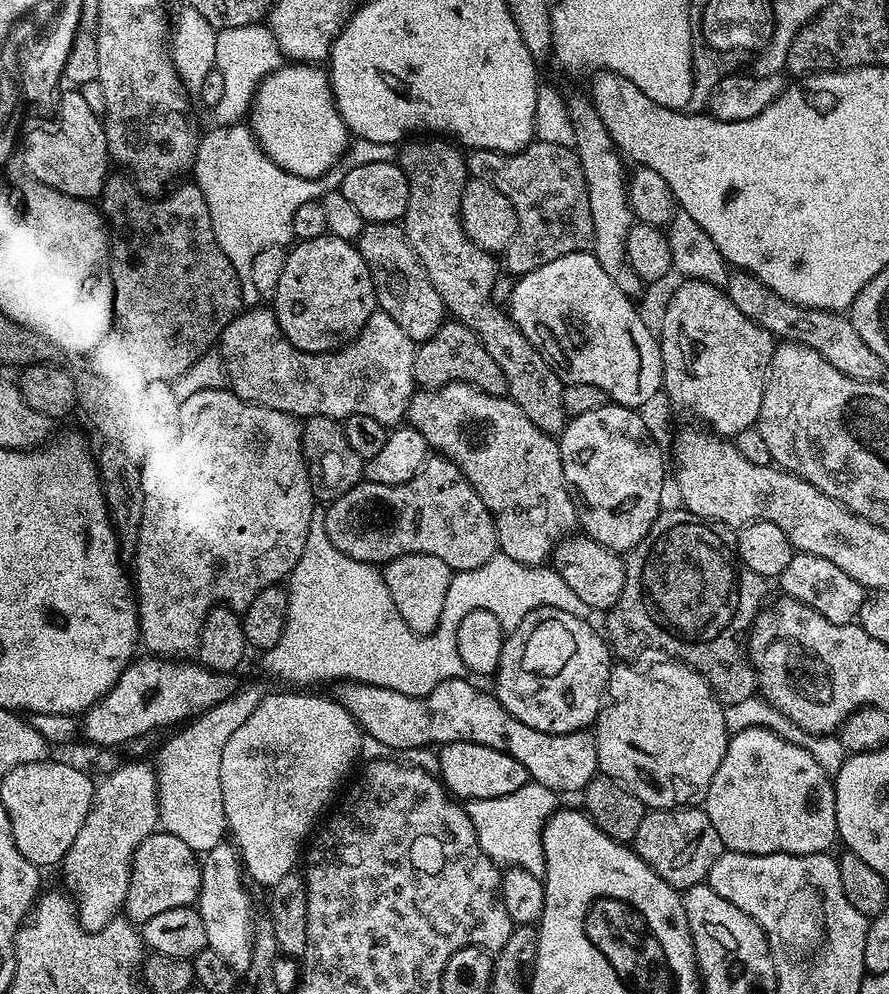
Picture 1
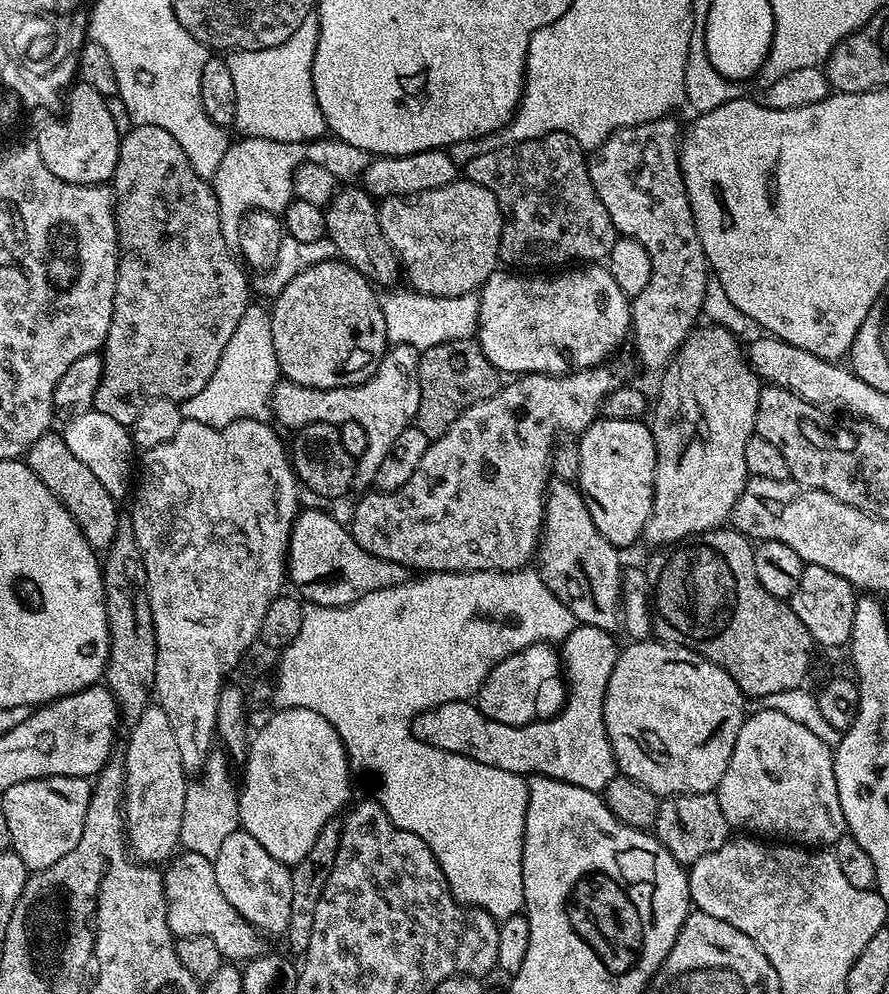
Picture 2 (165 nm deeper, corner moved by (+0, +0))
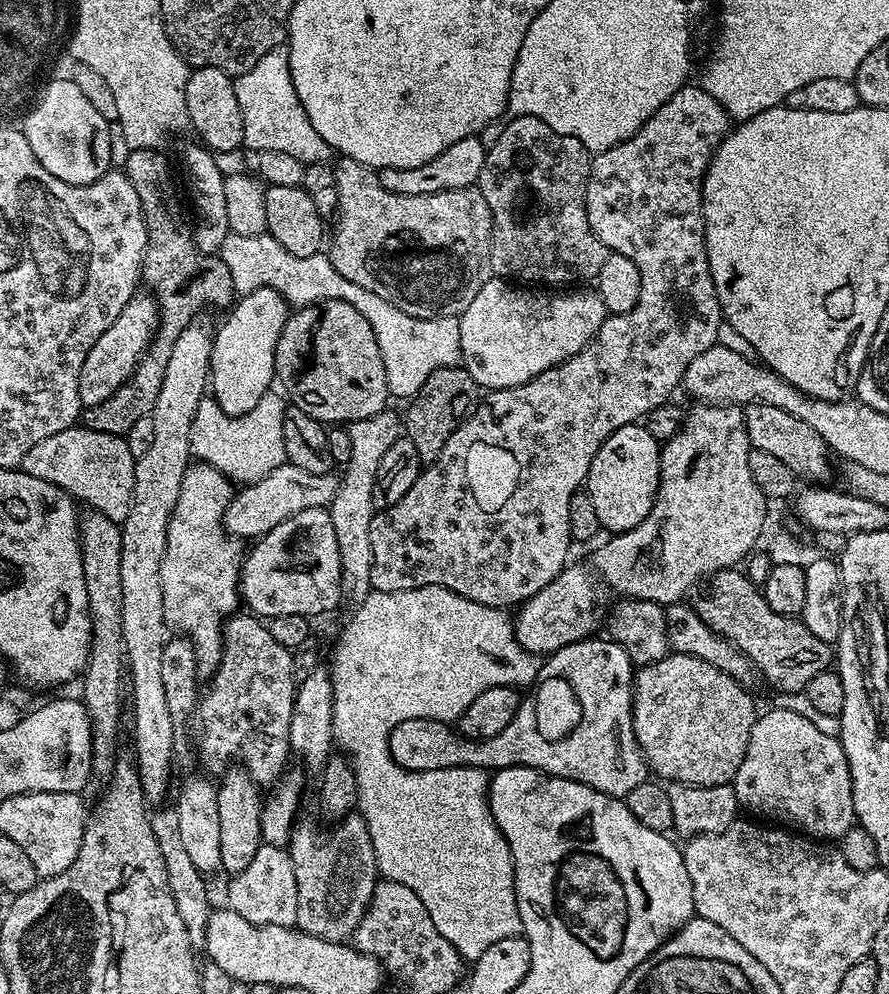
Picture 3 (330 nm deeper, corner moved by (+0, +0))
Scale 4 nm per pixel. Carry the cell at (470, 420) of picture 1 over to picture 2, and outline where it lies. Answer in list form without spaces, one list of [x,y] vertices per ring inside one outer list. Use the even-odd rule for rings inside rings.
[[[553,479],[544,498],[544,526],[534,557],[542,582],[574,614],[581,624],[598,626],[615,633],[622,624],[620,610],[620,581],[622,579],[621,553],[594,526],[590,510],[580,495],[579,487],[567,480]]]

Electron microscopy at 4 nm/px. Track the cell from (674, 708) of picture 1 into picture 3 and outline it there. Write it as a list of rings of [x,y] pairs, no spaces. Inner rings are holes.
[[[681,652],[663,656],[658,662],[653,664],[645,664],[637,667],[634,672],[632,681],[632,725],[634,726],[634,734],[636,741],[640,747],[640,753],[644,755],[645,765],[649,769],[652,768],[657,772],[659,779],[664,782],[675,782],[677,784],[701,784],[702,786],[714,786],[715,784],[731,784],[732,779],[736,777],[738,766],[742,762],[742,758],[746,754],[746,742],[750,742],[750,730],[754,726],[758,715],[756,704],[752,701],[753,693],[742,687],[742,685],[730,678],[726,674],[722,674],[722,670],[718,670],[718,666],[710,666],[710,662],[702,662],[702,658],[694,658],[687,656]]]

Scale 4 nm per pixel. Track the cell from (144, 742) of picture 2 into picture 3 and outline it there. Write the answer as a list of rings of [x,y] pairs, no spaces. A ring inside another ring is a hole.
[[[193,322],[187,328],[182,330],[170,350],[170,358],[166,362],[166,370],[162,374],[162,390],[158,390],[158,402],[154,406],[151,418],[154,422],[154,442],[150,445],[150,450],[142,454],[136,461],[136,473],[134,474],[134,488],[132,505],[129,508],[129,514],[123,523],[120,524],[120,533],[122,534],[122,638],[124,639],[124,655],[127,663],[130,665],[130,678],[132,674],[132,734],[136,738],[136,756],[134,763],[136,772],[140,776],[140,785],[144,791],[145,797],[149,801],[160,800],[168,792],[168,779],[172,776],[172,751],[176,748],[176,724],[177,721],[172,715],[170,706],[166,702],[166,686],[162,686],[162,650],[166,650],[170,639],[170,629],[164,618],[162,610],[162,578],[160,577],[160,567],[162,566],[162,554],[166,552],[166,530],[170,522],[170,514],[174,510],[174,502],[178,500],[178,490],[182,488],[182,478],[186,474],[190,463],[190,453],[192,447],[188,439],[190,438],[190,422],[194,418],[194,410],[198,410],[198,402],[206,398],[206,393],[210,388],[210,373],[212,371],[212,341],[213,333],[208,332],[208,328],[201,322]]]

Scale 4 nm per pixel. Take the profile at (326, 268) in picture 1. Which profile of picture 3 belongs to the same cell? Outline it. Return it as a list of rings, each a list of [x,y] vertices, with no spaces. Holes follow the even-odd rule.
[[[345,300],[297,308],[289,315],[276,343],[275,379],[295,407],[325,426],[348,426],[353,420],[365,420],[389,407],[386,366],[382,366],[378,338],[370,322]],[[300,355],[312,364],[306,365],[296,380],[296,356]]]

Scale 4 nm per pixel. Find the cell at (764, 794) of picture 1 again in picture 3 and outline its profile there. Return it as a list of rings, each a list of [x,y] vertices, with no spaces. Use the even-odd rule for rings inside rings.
[[[779,706],[773,708],[773,712],[768,712],[765,716],[764,713],[757,715],[754,726],[750,730],[750,742],[746,742],[746,754],[738,766],[736,777],[732,779],[731,786],[736,792],[736,797],[738,798],[741,809],[743,809],[745,813],[753,812],[753,814],[748,813],[753,817],[763,818],[773,825],[783,826],[785,829],[797,834],[803,834],[817,842],[839,842],[842,834],[846,834],[846,830],[850,830],[856,824],[856,815],[854,814],[854,790],[852,789],[850,766],[848,765],[844,748],[841,746],[837,737],[831,736],[830,734],[822,734],[822,730],[817,730],[811,722],[806,722],[806,718],[802,718],[802,714],[794,714],[794,710],[786,710]]]

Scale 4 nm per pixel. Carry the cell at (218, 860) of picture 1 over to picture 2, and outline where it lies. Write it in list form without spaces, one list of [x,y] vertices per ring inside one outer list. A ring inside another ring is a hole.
[[[238,830],[234,834],[229,834],[226,842],[222,842],[222,850],[212,860],[214,874],[218,878],[218,890],[226,894],[226,902],[246,918],[246,922],[261,933],[268,932],[287,933],[288,923],[290,922],[290,906],[294,898],[294,886],[292,885],[292,874],[289,865],[278,862],[262,846],[258,846],[258,838],[254,838],[250,833]]]

